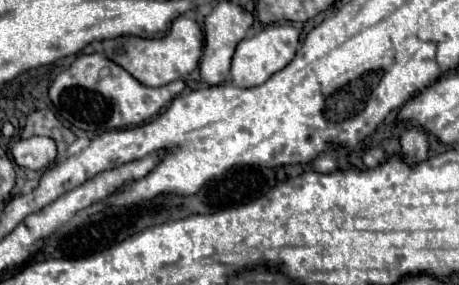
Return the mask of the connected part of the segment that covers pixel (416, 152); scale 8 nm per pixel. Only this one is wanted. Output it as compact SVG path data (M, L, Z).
M408 127L400 137L400 145L402 145L400 153L406 153L406 161L426 161L428 141L424 129Z

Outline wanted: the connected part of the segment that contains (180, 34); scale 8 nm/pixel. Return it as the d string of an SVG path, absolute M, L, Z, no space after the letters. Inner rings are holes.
M178 17L172 21L172 29L162 39L144 39L136 35L122 35L116 39L102 41L102 55L122 69L126 69L134 79L138 79L146 87L162 87L180 77L186 77L198 67L202 55L204 35L194 19Z

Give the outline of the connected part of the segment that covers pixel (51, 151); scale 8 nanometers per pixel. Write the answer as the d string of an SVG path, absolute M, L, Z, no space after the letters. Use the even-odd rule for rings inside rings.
M50 137L22 139L12 147L12 157L20 167L44 169L56 159L56 143Z

